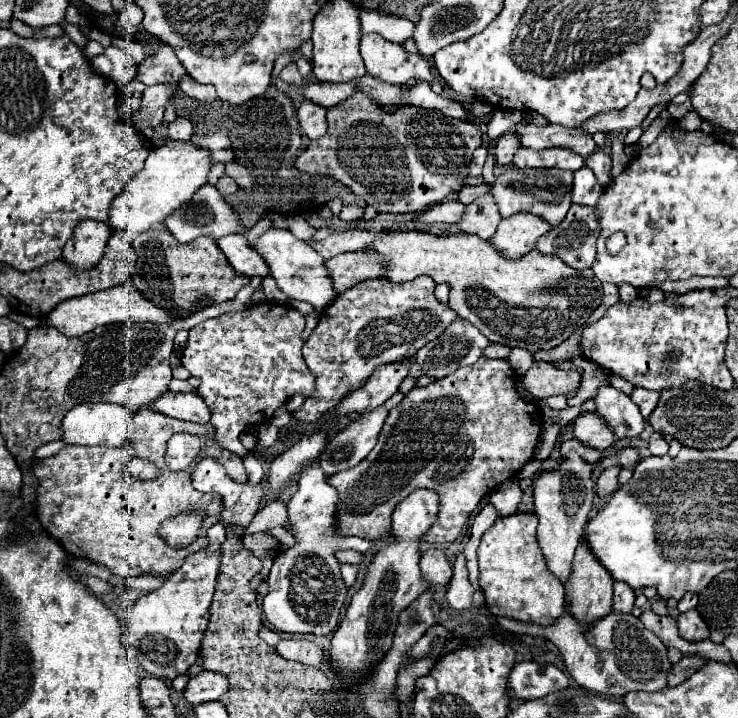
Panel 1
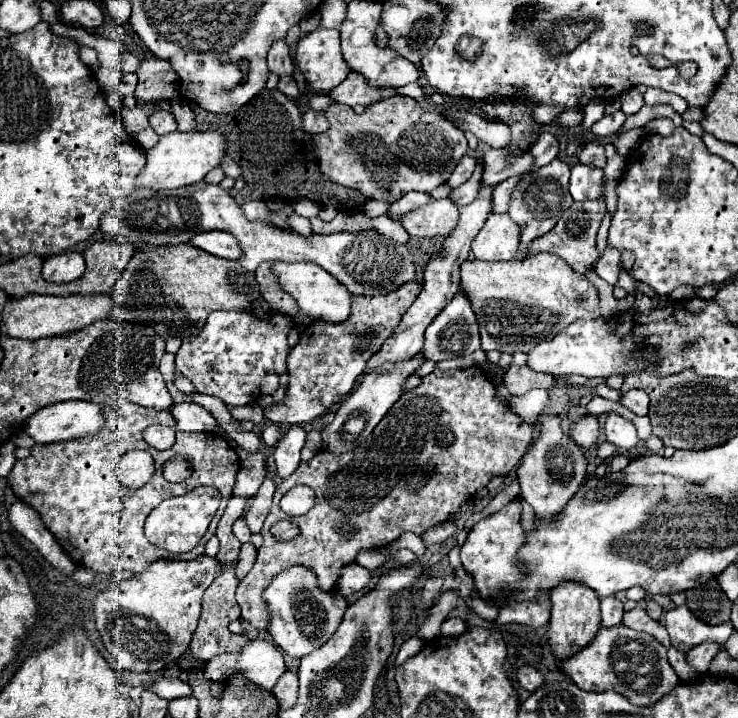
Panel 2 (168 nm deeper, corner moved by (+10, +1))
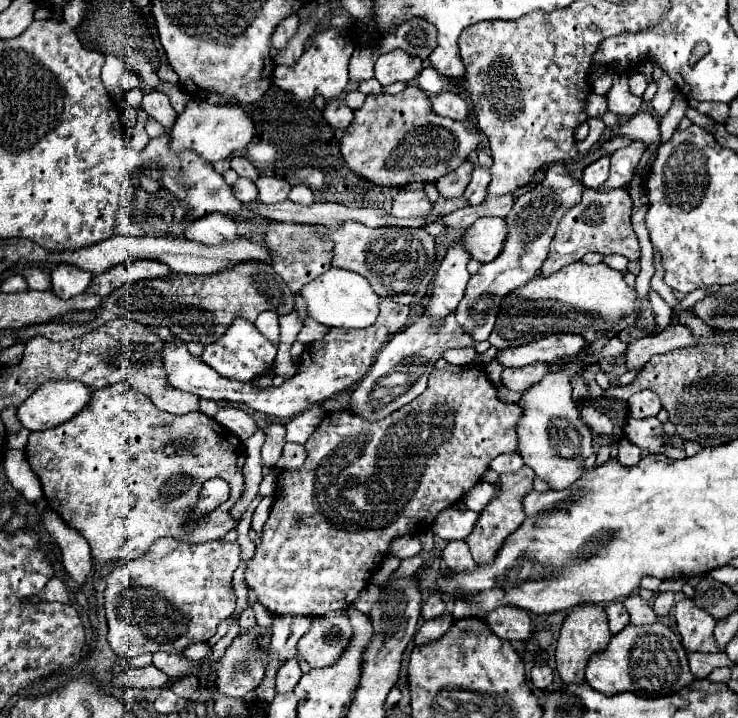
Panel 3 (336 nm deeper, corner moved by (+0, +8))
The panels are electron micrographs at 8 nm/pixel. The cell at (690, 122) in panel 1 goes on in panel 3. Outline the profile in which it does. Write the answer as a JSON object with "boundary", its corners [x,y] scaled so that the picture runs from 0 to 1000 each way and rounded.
{"boundary":[[[900,103],[897,111],[892,114],[892,128],[883,139],[883,150],[889,156],[889,162],[900,162],[911,145],[911,136],[913,136],[913,128],[916,128],[916,120],[913,114]]]}

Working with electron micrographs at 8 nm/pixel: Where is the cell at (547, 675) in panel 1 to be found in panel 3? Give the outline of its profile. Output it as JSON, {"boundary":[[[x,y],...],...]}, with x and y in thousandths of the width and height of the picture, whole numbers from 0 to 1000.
{"boundary":[[[726,925],[726,928],[721,930],[721,936],[718,936],[721,953],[724,953],[726,958],[732,958],[732,961],[740,961],[740,958],[745,955],[748,944],[751,944],[751,936],[748,936],[748,930],[740,928],[740,925]]]}

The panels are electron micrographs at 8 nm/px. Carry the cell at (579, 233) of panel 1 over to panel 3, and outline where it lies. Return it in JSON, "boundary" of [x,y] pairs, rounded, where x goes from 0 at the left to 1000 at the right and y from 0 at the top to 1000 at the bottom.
{"boundary":[[[846,262],[832,265],[791,265],[789,281],[767,295],[762,309],[756,312],[753,329],[745,343],[745,354],[734,368],[734,382],[748,382],[759,376],[762,370],[770,370],[775,365],[783,365],[797,351],[813,351],[813,354],[843,354],[851,362],[867,359],[867,340],[864,331],[854,315],[854,290],[856,279]]]}

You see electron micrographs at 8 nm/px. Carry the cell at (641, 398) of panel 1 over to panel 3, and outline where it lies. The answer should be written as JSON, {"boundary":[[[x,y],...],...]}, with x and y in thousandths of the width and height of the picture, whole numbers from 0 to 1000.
{"boundary":[[[867,543],[851,557],[851,568],[856,582],[875,582],[889,579],[897,571],[897,563],[883,543]]]}

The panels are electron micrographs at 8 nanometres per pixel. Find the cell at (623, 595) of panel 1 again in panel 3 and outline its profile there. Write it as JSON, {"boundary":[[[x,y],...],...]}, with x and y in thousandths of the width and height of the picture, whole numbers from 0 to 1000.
{"boundary":[[[827,838],[821,847],[821,855],[824,855],[824,869],[829,883],[840,880],[851,869],[851,852],[846,850],[843,838]]]}

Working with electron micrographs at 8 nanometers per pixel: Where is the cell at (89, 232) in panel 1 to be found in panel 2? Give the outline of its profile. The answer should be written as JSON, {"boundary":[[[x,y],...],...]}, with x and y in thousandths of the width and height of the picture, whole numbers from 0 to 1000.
{"boundary":[[[89,352],[89,355],[76,355],[60,364],[57,372],[57,386],[68,394],[95,394],[111,386],[114,380],[114,358],[111,352]]]}

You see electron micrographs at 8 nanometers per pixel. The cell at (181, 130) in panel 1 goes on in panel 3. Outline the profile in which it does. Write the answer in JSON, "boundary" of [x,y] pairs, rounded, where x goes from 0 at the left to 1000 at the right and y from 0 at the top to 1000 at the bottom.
{"boundary":[[[206,125],[201,131],[195,131],[195,139],[192,139],[192,148],[195,153],[201,156],[201,162],[206,162],[209,167],[214,167],[222,178],[233,178],[236,170],[238,170],[238,156],[230,145],[230,136],[214,125]]]}

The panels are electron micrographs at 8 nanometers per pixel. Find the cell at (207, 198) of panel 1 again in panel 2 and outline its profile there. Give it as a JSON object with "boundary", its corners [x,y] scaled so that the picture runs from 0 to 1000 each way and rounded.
{"boundary":[[[279,252],[217,266],[187,260],[168,277],[163,291],[152,288],[152,294],[136,308],[136,322],[157,338],[209,344],[255,338],[257,330],[276,322],[306,322],[320,330],[328,347],[325,366],[335,377],[344,379],[355,364],[423,364],[463,391],[477,411],[520,411],[564,389],[561,352],[550,341],[515,327],[509,319],[482,325],[461,322],[444,327],[423,325],[420,330],[409,330],[360,308],[333,305],[325,286],[309,266],[295,258],[282,258]]]}

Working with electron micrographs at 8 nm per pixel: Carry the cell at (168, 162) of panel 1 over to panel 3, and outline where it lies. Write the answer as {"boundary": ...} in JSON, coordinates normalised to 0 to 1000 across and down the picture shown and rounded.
{"boundary":[[[279,139],[255,142],[252,153],[241,162],[236,173],[236,184],[230,181],[230,209],[236,214],[260,209],[279,226],[290,228],[295,223],[306,223],[317,214],[317,209],[333,206],[333,201],[344,189],[344,173],[339,162],[322,145],[298,145],[287,148]]]}

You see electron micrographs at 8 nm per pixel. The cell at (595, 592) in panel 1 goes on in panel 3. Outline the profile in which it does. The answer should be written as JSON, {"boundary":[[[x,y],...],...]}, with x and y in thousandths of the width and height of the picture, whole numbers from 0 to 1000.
{"boundary":[[[789,838],[786,844],[778,844],[775,852],[764,861],[762,866],[762,877],[759,877],[759,889],[753,897],[753,933],[762,944],[764,953],[789,953],[791,950],[791,930],[794,922],[802,911],[813,908],[821,903],[824,891],[827,891],[827,877],[824,877],[824,861],[821,861],[821,850],[810,841],[797,841]]]}

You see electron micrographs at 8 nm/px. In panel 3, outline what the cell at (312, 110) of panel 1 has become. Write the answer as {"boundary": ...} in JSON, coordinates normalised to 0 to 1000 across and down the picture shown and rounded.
{"boundary":[[[453,136],[453,139],[447,139],[447,142],[442,145],[442,150],[436,153],[436,162],[439,162],[439,167],[442,167],[450,178],[466,181],[466,178],[477,170],[480,156],[463,142],[463,136]]]}

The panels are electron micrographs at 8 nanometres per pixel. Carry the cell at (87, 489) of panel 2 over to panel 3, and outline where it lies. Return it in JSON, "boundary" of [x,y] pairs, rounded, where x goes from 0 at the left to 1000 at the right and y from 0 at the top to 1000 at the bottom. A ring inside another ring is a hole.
{"boundary":[[[154,535],[125,549],[122,563],[98,588],[87,588],[70,599],[43,602],[33,624],[35,638],[54,666],[60,694],[65,705],[103,741],[108,741],[125,763],[125,777],[130,783],[157,783],[182,780],[195,774],[206,755],[230,747],[255,758],[276,758],[285,752],[298,752],[309,738],[320,733],[309,710],[328,691],[331,669],[331,624],[325,610],[301,593],[230,593],[230,577],[211,571],[206,557],[173,535]],[[252,616],[266,616],[266,635],[222,632],[225,618],[249,621]],[[285,666],[301,666],[312,674],[312,694],[286,713],[268,730],[267,738],[252,745],[244,735],[252,724],[252,713],[263,705],[274,674]]]}

